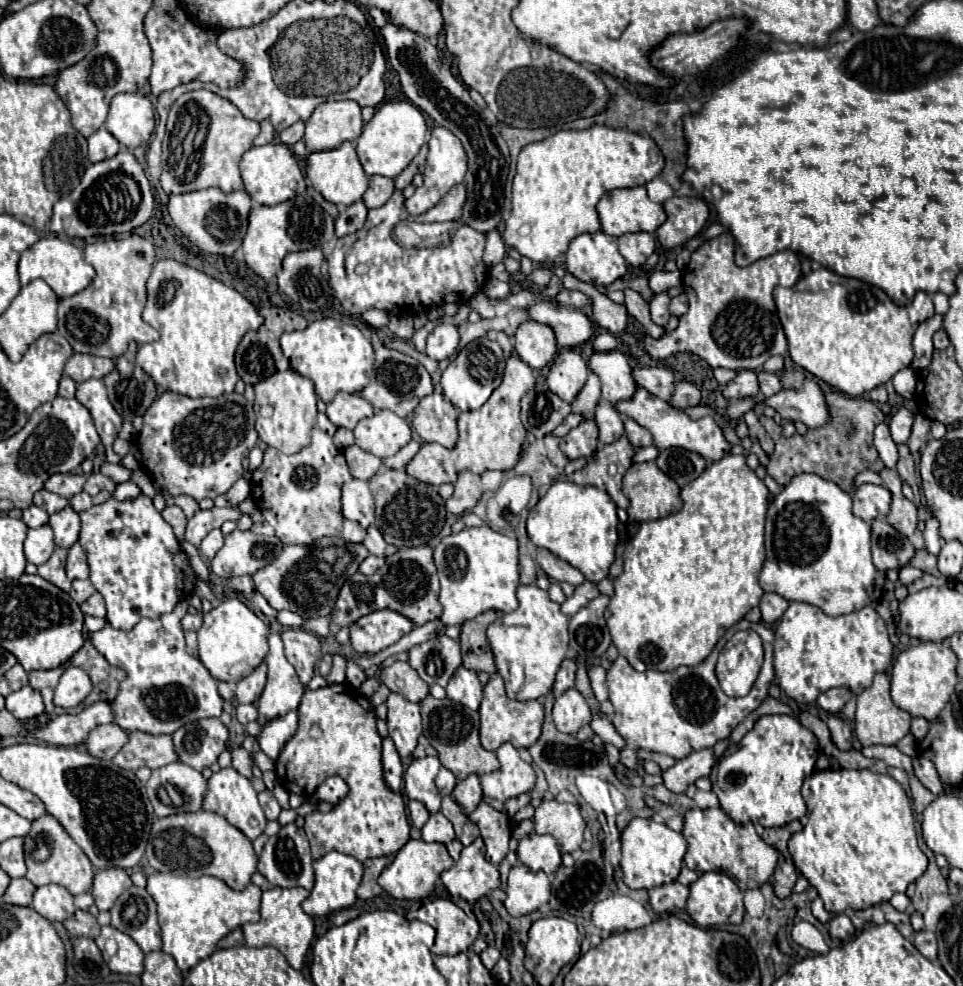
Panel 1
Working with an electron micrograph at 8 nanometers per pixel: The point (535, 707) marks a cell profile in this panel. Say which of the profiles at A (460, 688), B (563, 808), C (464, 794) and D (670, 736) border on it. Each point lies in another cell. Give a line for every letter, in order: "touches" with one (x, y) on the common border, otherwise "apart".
A: touches (481, 698)
B: apart
C: apart
D: apart

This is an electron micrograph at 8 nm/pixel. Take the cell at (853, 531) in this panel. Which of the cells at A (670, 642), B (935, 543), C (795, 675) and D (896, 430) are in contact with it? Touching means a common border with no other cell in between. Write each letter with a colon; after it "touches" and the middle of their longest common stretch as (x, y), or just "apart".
A: touches (764, 548)
B: apart
C: touches (827, 613)
D: apart

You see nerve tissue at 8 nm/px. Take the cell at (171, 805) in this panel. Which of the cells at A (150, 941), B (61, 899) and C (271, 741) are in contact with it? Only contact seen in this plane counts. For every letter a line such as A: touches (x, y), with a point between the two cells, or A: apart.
A: apart
B: apart
C: apart

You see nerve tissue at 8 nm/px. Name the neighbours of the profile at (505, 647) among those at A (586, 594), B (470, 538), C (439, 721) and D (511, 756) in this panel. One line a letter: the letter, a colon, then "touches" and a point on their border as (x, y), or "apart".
A: touches (563, 612)
B: touches (517, 601)
C: apart
D: apart

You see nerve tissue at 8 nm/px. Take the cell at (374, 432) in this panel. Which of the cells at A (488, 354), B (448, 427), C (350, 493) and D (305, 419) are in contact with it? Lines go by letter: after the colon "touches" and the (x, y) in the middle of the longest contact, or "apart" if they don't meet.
A: apart
B: touches (411, 427)
C: apart
D: apart

